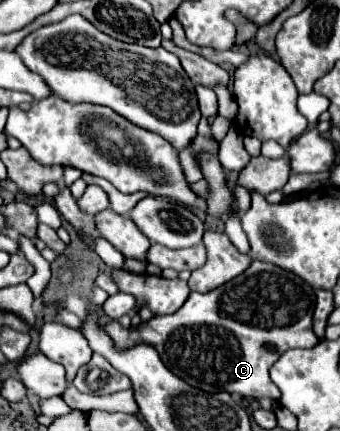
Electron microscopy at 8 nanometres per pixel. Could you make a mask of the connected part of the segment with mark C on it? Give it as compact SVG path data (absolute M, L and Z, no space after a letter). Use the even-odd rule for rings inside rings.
M253 260L251 266L233 278L231 282L201 294L191 292L187 302L175 314L153 316L149 322L141 322L139 326L123 328L119 322L111 322L105 326L109 336L119 346L133 346L137 342L147 342L155 348L169 348L169 360L175 360L175 374L189 382L195 388L205 392L231 392L243 398L279 398L277 386L271 384L267 370L273 366L279 354L291 348L311 348L317 346L319 338L313 332L313 308L315 294L313 288L293 272L287 272L275 264Z

